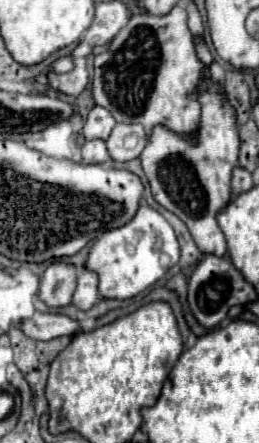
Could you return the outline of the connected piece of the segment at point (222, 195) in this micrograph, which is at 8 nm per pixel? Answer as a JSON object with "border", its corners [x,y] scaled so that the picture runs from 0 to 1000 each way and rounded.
{"border":[[[772,185],[772,235],[780,271],[764,321],[734,321],[633,284],[602,284],[541,361],[602,456],[618,456],[726,510],[780,573],[873,578],[873,542],[834,501],[834,488],[896,451],[888,402],[903,375],[919,375],[919,284],[903,244],[873,226],[873,217],[849,212],[849,194],[834,185]]]}

